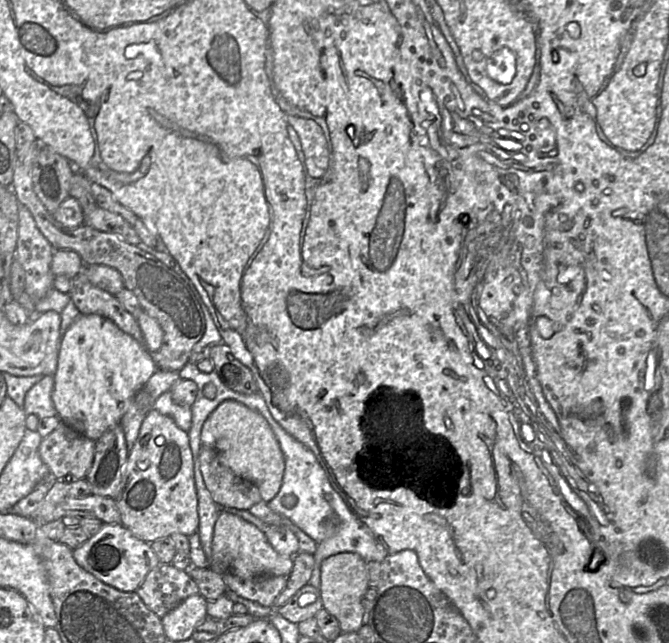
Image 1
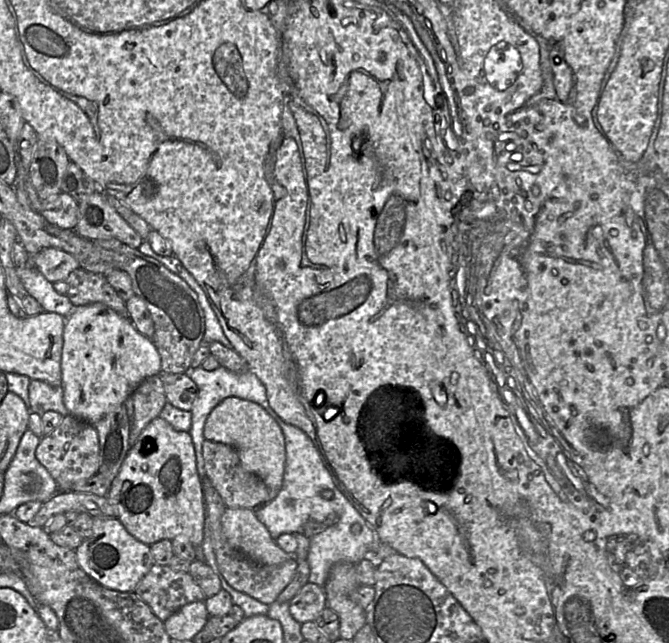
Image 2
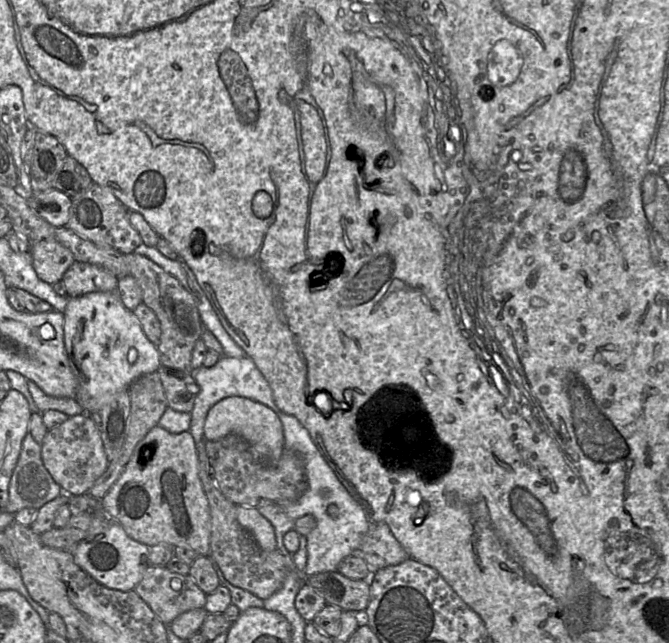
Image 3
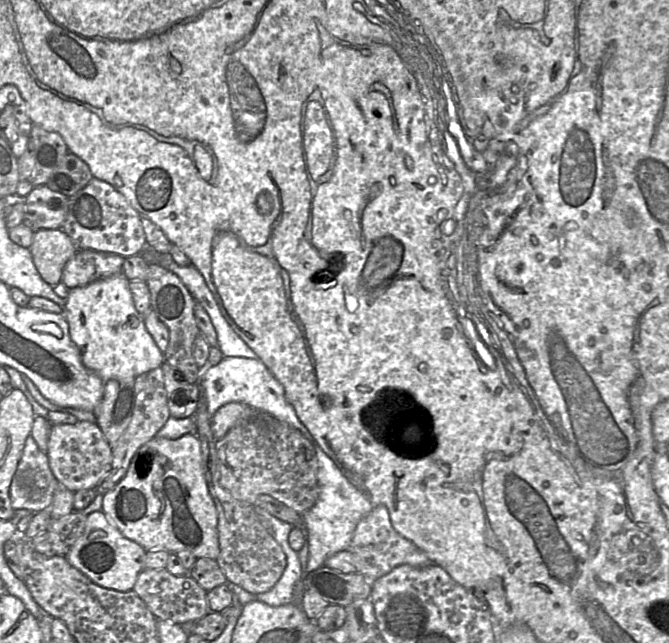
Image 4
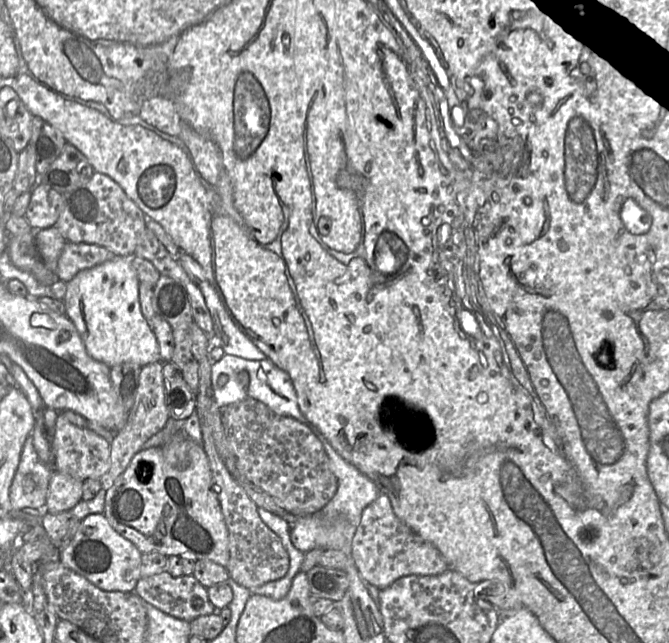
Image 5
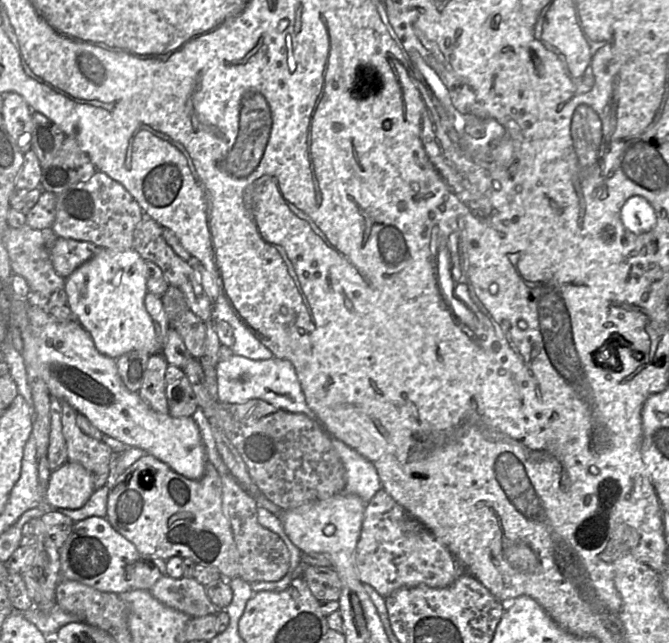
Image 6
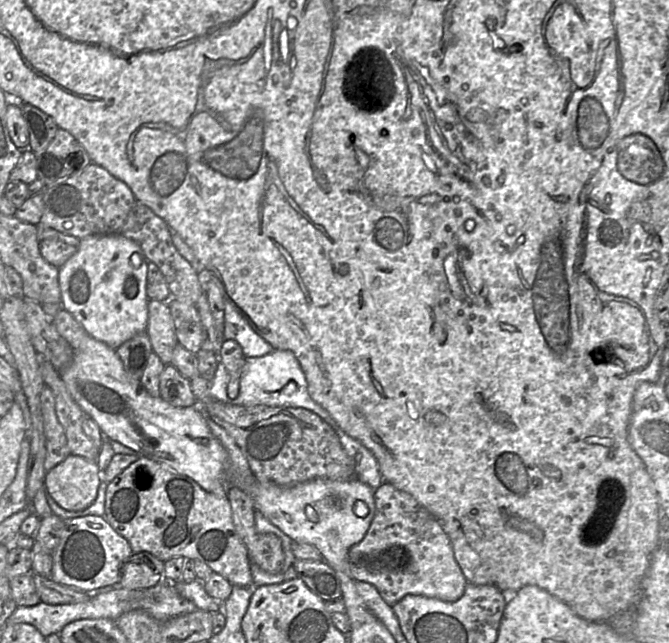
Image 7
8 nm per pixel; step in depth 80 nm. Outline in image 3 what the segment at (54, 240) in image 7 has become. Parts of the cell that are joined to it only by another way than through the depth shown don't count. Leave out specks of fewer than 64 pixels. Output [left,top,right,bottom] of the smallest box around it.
[62,261,118,297]

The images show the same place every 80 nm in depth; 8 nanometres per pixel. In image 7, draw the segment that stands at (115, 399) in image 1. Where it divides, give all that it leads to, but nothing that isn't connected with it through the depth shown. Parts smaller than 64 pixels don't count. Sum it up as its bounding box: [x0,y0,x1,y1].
[59,233,149,350]

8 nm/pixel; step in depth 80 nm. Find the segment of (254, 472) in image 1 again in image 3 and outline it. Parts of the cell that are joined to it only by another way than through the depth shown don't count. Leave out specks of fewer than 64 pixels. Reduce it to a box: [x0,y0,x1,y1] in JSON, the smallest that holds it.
[204,396,284,464]

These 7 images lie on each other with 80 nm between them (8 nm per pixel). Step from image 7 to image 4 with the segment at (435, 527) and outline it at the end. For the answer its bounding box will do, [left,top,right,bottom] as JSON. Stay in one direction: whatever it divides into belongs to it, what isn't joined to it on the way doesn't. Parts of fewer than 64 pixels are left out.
[349,505,435,581]

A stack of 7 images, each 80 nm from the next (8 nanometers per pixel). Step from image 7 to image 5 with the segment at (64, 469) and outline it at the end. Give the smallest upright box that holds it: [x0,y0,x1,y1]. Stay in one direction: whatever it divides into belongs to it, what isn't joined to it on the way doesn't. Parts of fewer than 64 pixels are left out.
[45,470,83,514]

